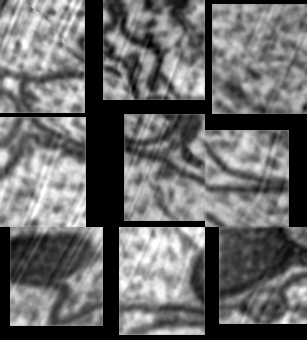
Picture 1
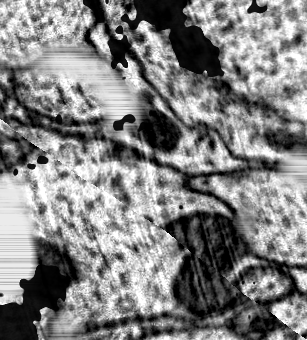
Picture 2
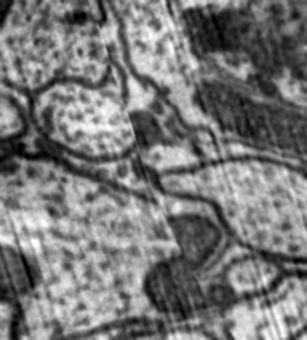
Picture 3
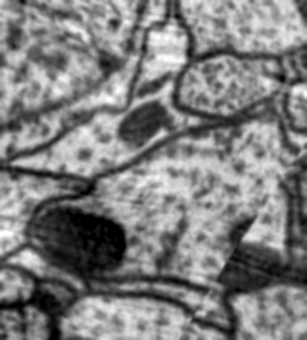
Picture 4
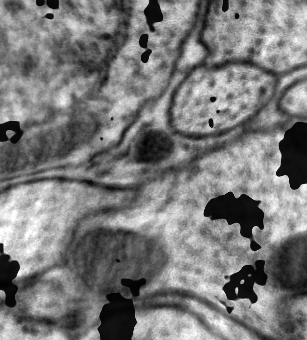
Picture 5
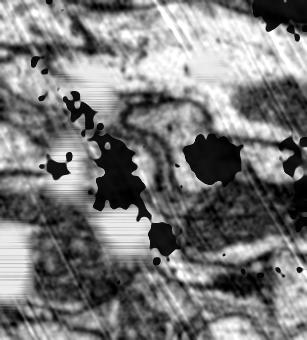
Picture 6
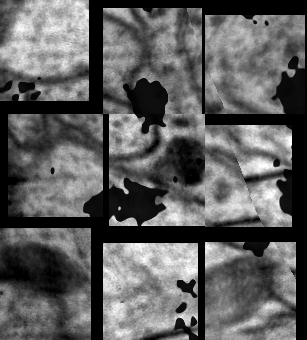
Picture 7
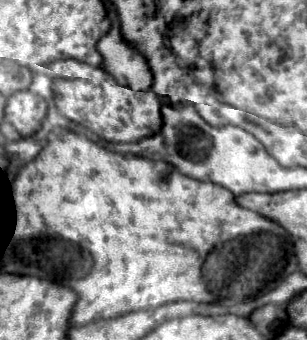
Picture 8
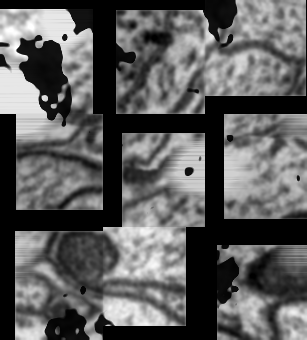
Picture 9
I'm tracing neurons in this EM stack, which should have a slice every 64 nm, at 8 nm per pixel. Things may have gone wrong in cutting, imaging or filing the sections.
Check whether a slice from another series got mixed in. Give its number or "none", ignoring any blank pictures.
6

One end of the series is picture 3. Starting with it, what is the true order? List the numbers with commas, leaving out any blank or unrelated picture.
3, 5, 9, 2, 1, 8, 7, 4

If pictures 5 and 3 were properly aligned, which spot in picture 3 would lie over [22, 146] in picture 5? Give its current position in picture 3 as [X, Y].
[284, 121]

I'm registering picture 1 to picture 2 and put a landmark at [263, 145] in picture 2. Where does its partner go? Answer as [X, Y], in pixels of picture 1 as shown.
[259, 162]

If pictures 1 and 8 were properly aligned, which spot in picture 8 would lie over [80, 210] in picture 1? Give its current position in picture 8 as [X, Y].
[97, 200]

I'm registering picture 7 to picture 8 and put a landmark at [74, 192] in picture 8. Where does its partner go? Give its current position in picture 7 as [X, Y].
[67, 195]

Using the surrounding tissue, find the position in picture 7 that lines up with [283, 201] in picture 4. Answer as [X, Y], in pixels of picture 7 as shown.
[27, 192]

